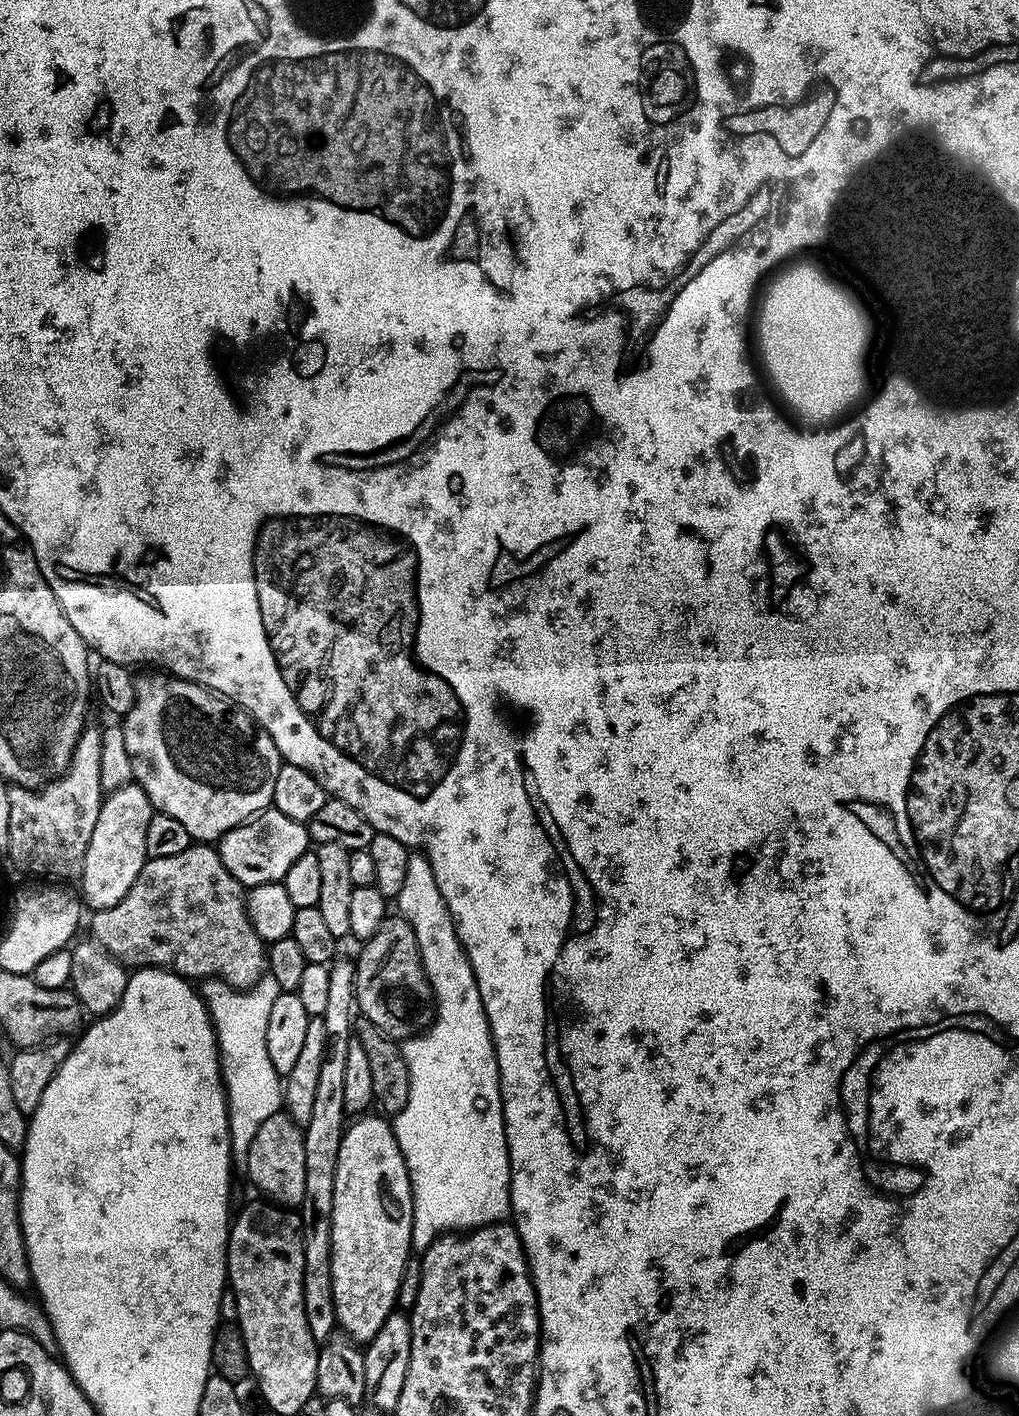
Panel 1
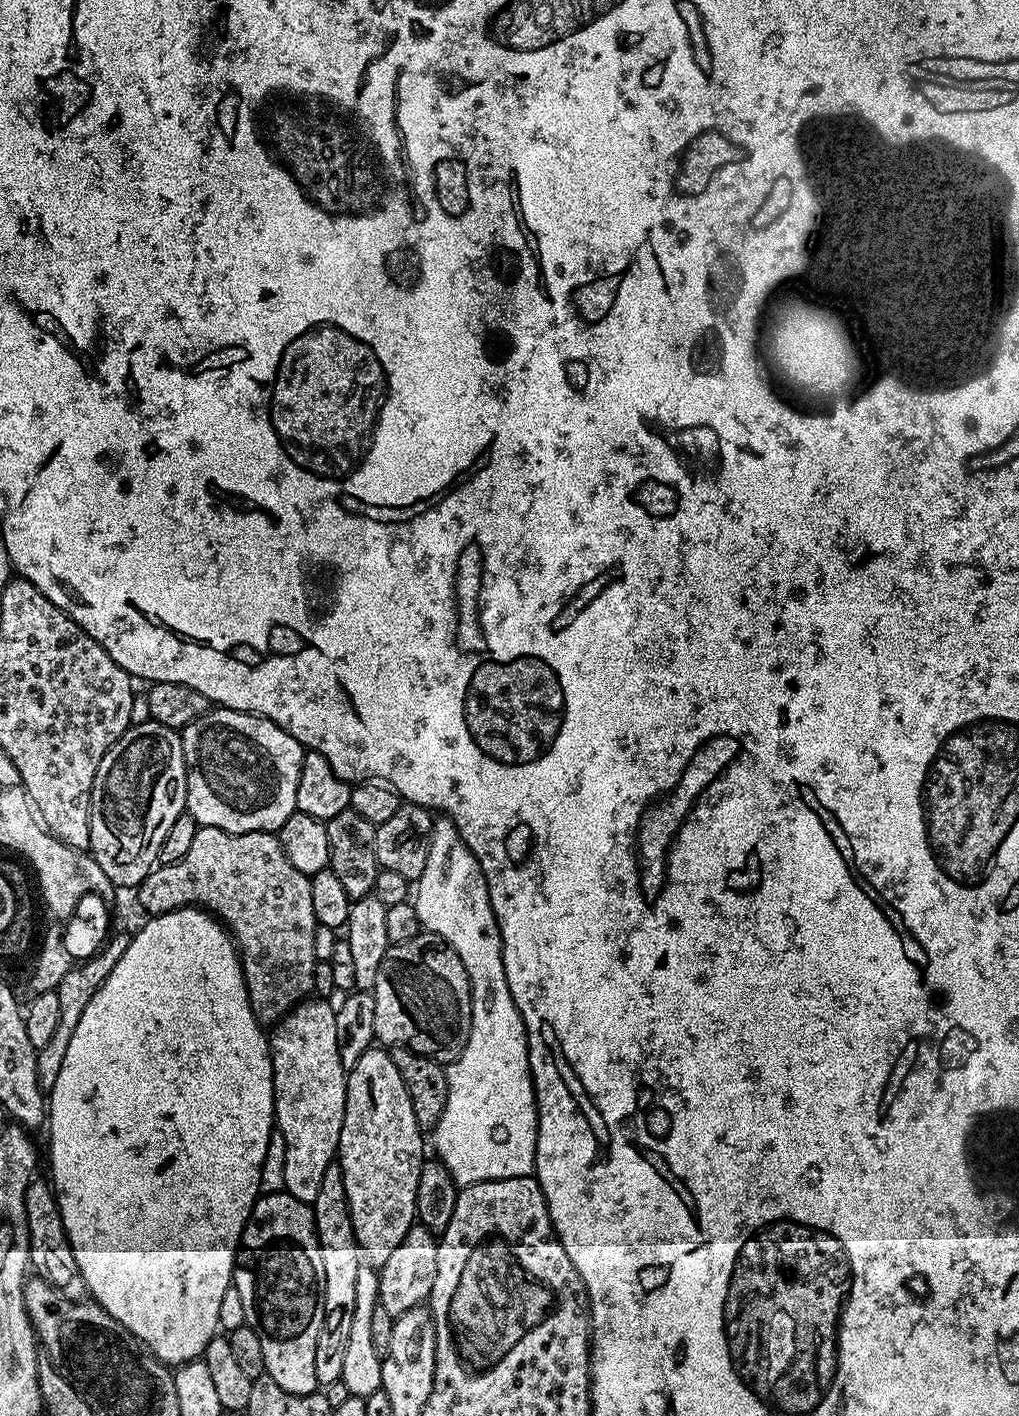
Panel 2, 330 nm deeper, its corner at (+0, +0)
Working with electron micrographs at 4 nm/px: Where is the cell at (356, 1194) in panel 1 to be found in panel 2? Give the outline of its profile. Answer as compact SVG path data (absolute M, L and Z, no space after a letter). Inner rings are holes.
M380 1046L368 1048L366 1054L362 1054L358 1062L354 1062L347 1078L346 1114L342 1122L338 1163L344 1171L346 1198L360 1255L378 1270L384 1265L386 1258L390 1258L398 1242L402 1242L413 1224L417 1223L418 1174L426 1159L424 1140L420 1137L423 1136L422 1129L414 1118L414 1106L410 1106L410 1094L406 1094L402 1074L398 1074L398 1066L394 1066L391 1051Z

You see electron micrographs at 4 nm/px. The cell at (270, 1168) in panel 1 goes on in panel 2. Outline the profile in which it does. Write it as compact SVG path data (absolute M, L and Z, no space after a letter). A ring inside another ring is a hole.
M309 998L296 1005L270 1032L272 1049L272 1077L274 1078L275 1131L282 1134L286 1166L284 1191L298 1198L303 1204L313 1204L318 1198L326 1166L330 1166L340 1151L342 1122L346 1114L348 1078L338 1054L338 1026L336 1013L330 1010L327 999Z

